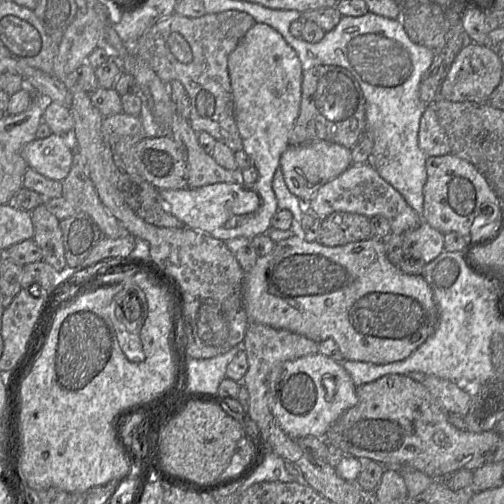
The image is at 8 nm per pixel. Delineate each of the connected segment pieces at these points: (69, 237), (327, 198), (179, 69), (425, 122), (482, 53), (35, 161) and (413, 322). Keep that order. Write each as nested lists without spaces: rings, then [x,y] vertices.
[[[85,212],[60,221],[67,266],[78,267],[105,236],[96,222]]]
[[[367,162],[351,164],[338,177],[330,180],[304,204],[306,211],[314,212],[320,220],[324,220],[333,212],[349,212],[365,215],[369,218],[380,215],[388,219],[391,233],[403,235],[409,230],[416,229],[424,221],[403,196]]]
[[[238,10],[205,14],[199,18],[173,13],[155,23],[132,44],[132,51],[163,82],[179,80],[183,84],[190,99],[188,122],[193,130],[209,133],[234,153],[243,150],[243,142],[234,118],[228,57],[255,23],[250,14]]]
[[[426,105],[421,116],[418,145],[426,157],[451,153],[447,135],[438,121],[433,105]]]
[[[468,42],[456,55],[439,85],[439,98],[451,102],[486,103],[502,78],[502,62],[496,48]]]
[[[52,133],[44,139],[35,139],[26,144],[21,155],[39,174],[56,181],[63,181],[73,162],[74,143],[71,135]]]
[[[303,236],[292,237],[276,243],[274,250],[262,257],[258,257],[255,266],[244,277],[244,307],[250,323],[270,326],[276,329],[288,330],[302,335],[317,343],[333,339],[338,345],[344,360],[369,362],[374,364],[389,364],[408,358],[428,337],[430,337],[439,322],[439,314],[433,292],[422,275],[410,275],[402,272],[391,264],[386,256],[384,243],[380,239],[367,239],[351,242],[342,246],[328,247],[317,241],[308,242]]]

